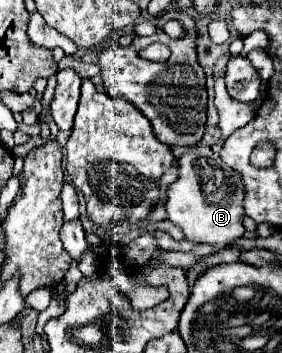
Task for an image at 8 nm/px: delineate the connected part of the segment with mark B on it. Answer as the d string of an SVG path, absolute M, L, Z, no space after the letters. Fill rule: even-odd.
M197 145L185 149L177 159L179 179L171 183L167 193L167 217L177 225L185 239L193 245L209 245L213 249L231 249L245 235L243 227L243 181L219 157L219 145Z

